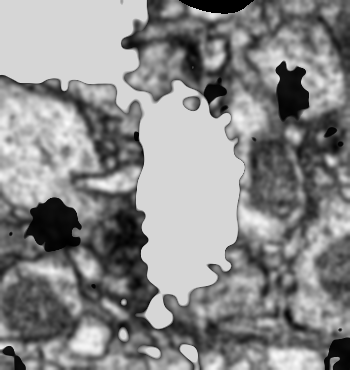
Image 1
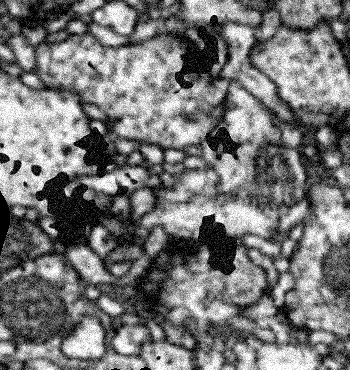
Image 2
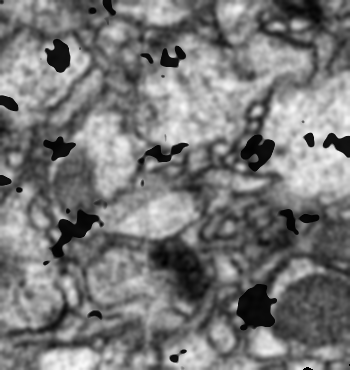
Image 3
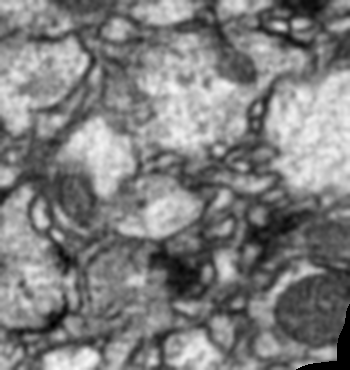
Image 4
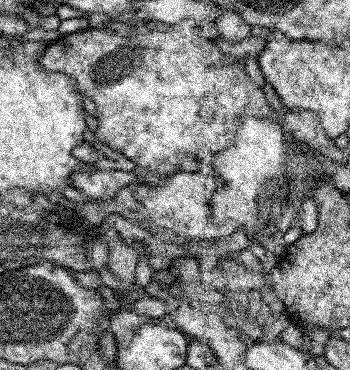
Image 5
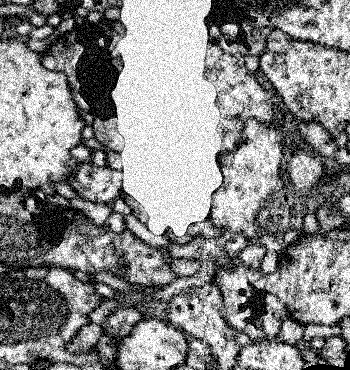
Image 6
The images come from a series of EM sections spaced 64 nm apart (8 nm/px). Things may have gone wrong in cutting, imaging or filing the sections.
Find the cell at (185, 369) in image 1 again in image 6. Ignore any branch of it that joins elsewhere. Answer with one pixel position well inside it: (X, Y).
(154, 348)

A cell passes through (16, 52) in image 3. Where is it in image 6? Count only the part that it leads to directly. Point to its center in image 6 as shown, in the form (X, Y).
(316, 82)

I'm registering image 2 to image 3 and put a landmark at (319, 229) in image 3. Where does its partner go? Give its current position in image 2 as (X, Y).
(30, 229)

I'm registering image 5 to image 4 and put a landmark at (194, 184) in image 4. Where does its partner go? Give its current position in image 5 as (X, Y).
(155, 184)

